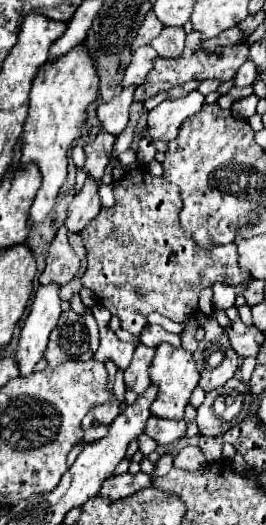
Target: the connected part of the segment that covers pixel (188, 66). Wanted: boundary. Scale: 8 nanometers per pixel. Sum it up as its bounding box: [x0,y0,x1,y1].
[134,30,248,102]

